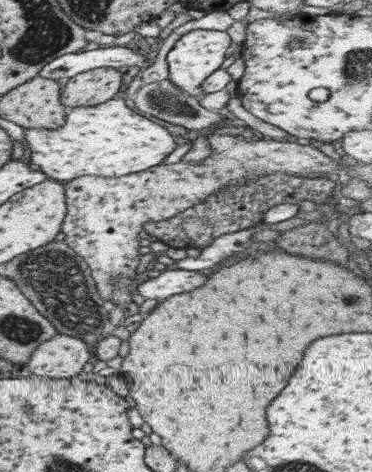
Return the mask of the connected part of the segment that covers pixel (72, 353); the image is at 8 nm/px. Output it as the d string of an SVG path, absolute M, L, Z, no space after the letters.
M57 333L34 348L25 365L38 377L69 378L83 369L92 356L83 340Z

